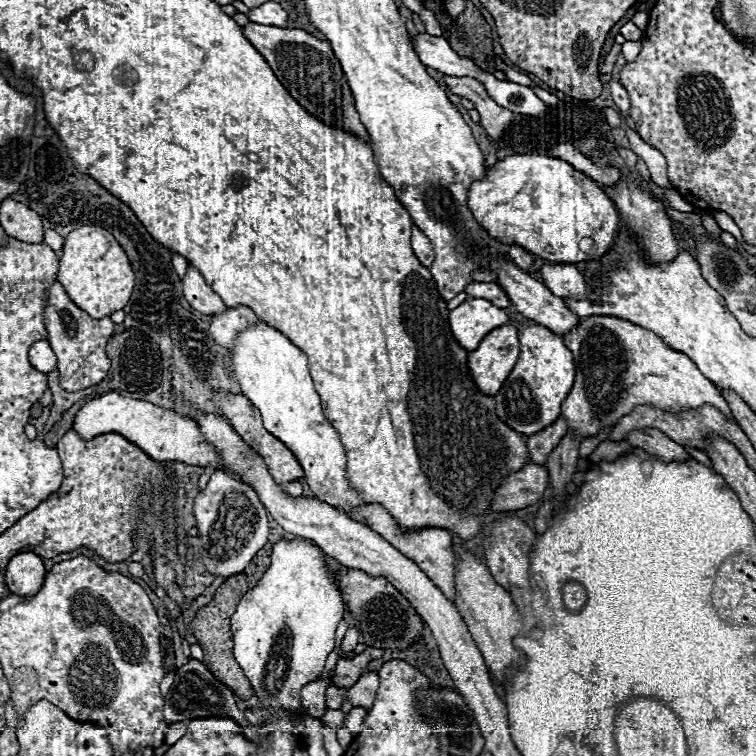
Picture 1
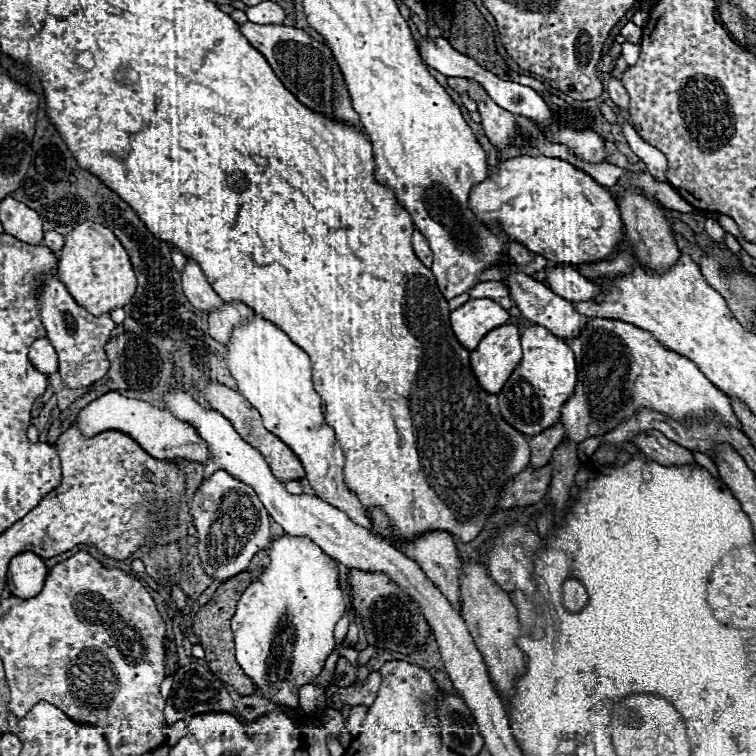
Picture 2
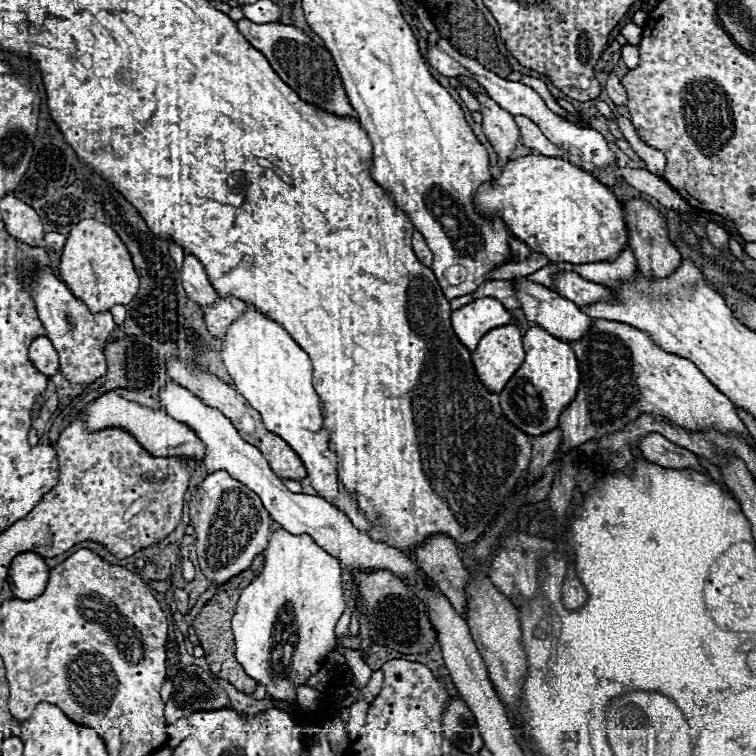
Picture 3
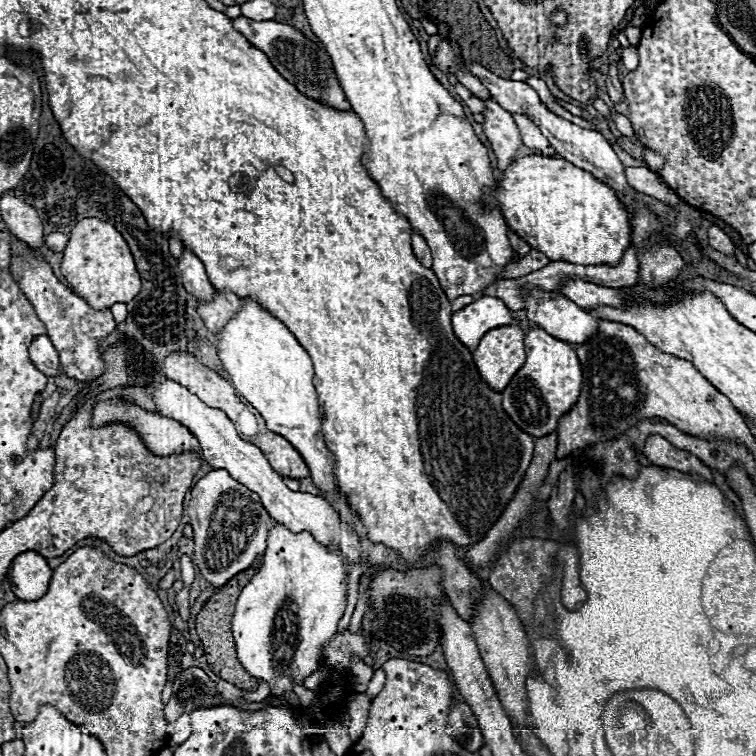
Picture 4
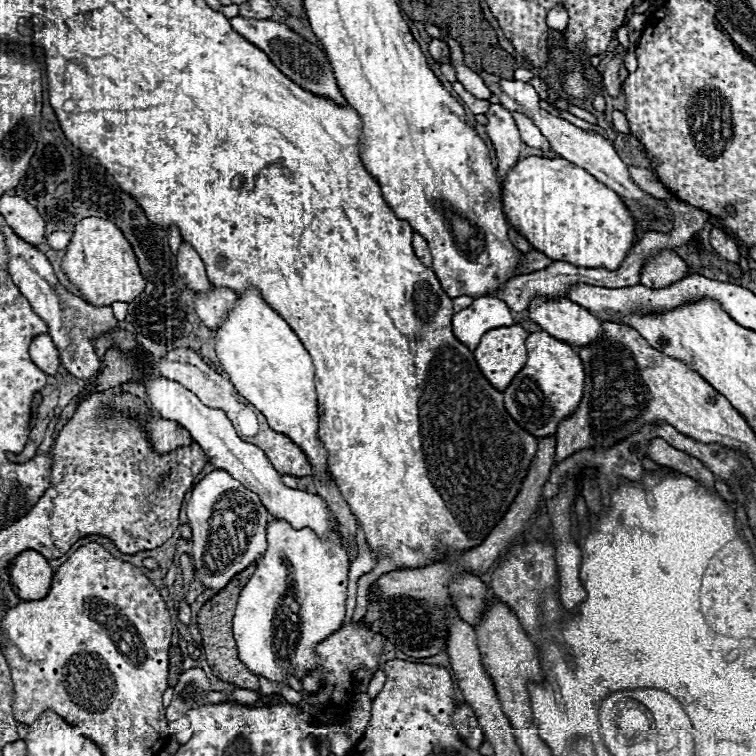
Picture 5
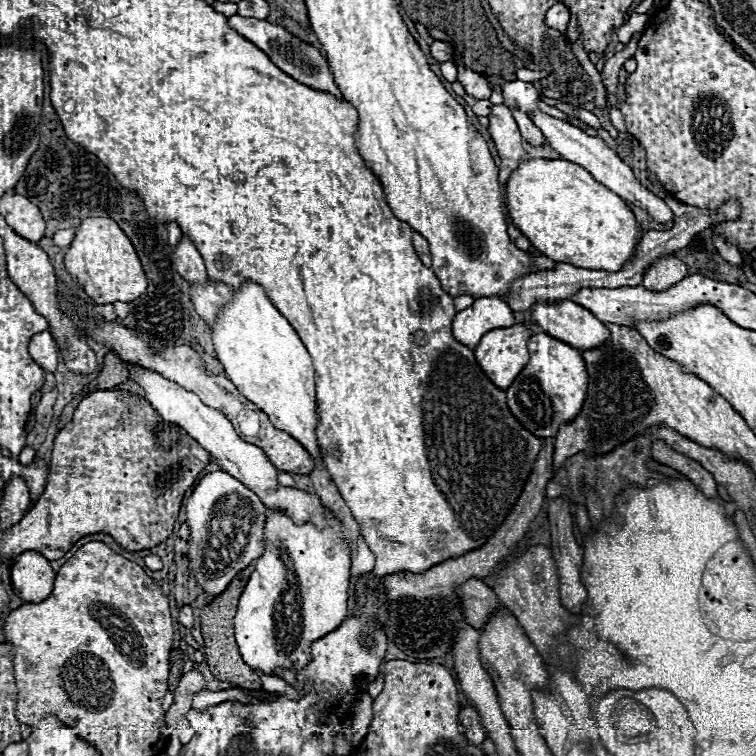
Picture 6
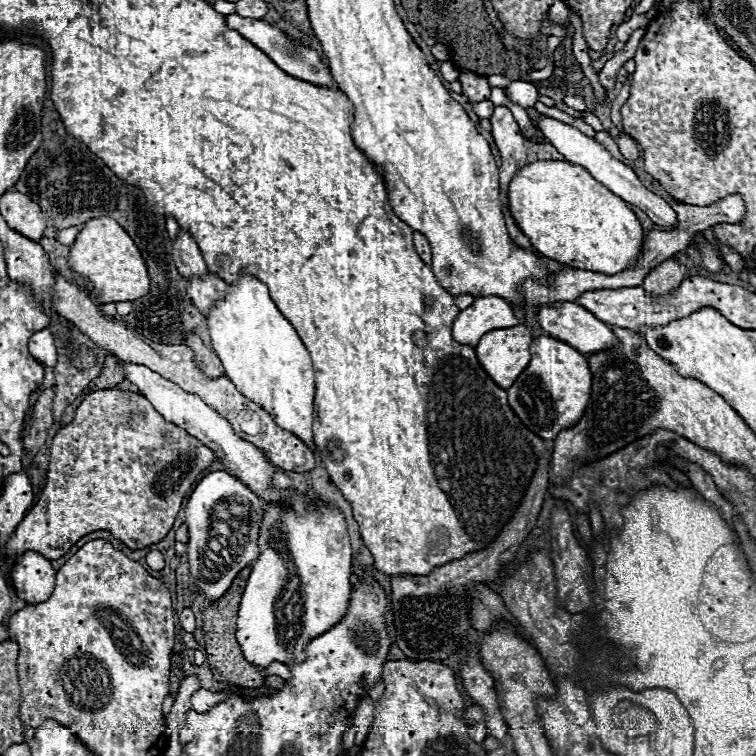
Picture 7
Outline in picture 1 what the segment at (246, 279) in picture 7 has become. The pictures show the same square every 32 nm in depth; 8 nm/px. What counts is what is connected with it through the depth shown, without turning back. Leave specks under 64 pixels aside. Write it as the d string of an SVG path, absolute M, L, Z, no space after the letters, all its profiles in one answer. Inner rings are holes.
M258 322L256 326L238 334L230 358L242 394L260 410L264 428L280 438L280 442L284 442L296 456L314 496L330 506L360 506L360 492L354 490L346 480L346 450L338 432L318 432L322 428L320 424L326 424L326 416L310 378L306 354L276 328L268 326L266 322Z

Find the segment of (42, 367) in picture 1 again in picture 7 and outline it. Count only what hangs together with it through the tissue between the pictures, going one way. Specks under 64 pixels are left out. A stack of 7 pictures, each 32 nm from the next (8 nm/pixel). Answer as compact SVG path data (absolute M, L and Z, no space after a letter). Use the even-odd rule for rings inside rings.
M40 330L30 338L30 354L46 368L56 366L56 344L50 330Z

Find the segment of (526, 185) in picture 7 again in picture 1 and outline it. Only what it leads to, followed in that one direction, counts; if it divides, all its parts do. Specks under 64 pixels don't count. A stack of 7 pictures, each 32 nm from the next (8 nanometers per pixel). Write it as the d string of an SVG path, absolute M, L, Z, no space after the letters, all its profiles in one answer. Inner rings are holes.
M514 154L498 160L488 168L482 180L472 182L468 190L468 208L472 210L476 222L502 244L522 246L526 252L548 260L548 262L584 262L600 258L610 250L618 232L618 210L604 190L576 170L572 164L560 158L534 156L534 154Z

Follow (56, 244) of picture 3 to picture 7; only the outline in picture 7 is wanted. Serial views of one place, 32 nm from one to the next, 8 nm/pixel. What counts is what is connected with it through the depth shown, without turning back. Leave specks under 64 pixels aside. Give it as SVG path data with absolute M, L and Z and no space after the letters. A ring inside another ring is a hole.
M72 226L72 228L60 230L60 232L56 234L56 240L58 240L60 244L64 244L64 246L72 246L74 240L76 240L76 236L78 236L78 232L80 232L80 228L82 228L82 226Z

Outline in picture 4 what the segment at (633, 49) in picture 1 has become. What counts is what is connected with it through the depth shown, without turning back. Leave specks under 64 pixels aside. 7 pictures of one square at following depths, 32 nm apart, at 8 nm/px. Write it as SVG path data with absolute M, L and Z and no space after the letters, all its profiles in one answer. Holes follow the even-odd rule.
M636 46L622 48L622 62L624 62L624 66L628 70L636 70L636 66L638 66L638 50L636 50Z

